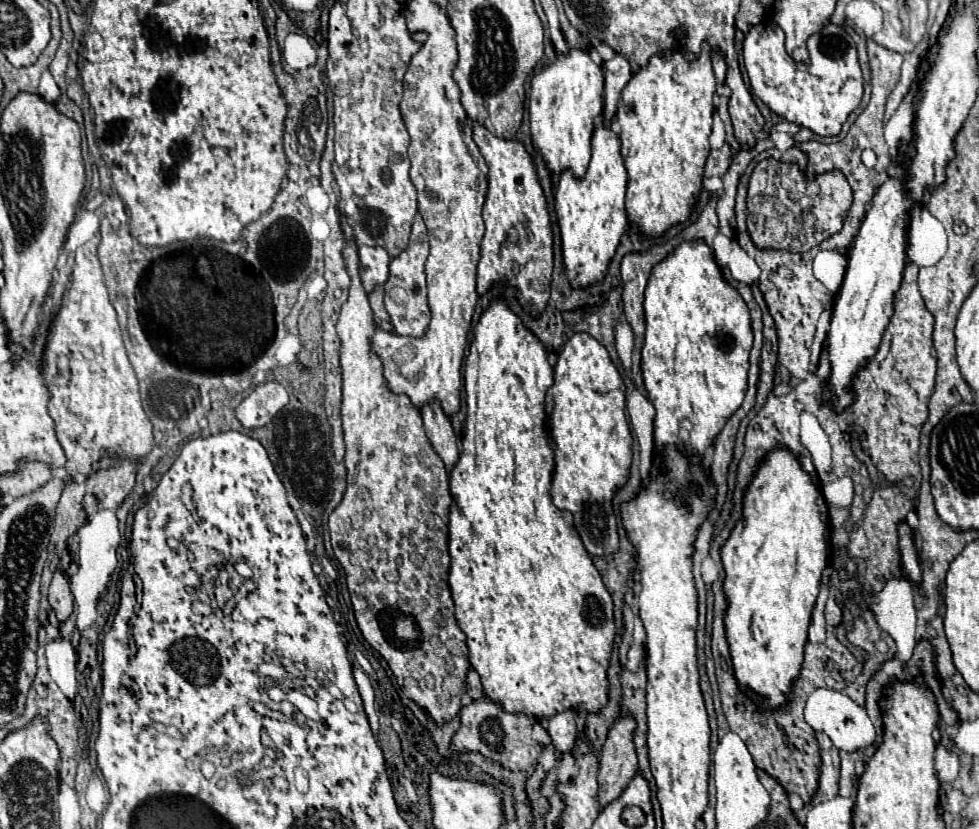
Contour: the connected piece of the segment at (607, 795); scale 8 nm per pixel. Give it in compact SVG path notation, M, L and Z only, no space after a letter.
M620 717L602 747L600 759L598 759L598 805L600 811L616 801L628 783L634 779L638 771L636 751L632 743L632 731L636 723L632 717Z

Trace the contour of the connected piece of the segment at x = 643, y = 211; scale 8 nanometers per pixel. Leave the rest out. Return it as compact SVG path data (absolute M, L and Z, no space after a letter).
M704 45L702 49L702 55L698 59L694 59L692 55L684 55L684 53L674 53L672 57L662 57L662 55L654 55L648 63L646 69L638 69L632 79L628 81L628 85L624 87L622 91L622 101L618 103L618 111L616 111L616 131L618 131L618 137L620 137L620 153L622 153L622 159L624 159L624 167L628 171L628 189L626 189L626 213L628 213L628 221L630 225L638 227L638 231L646 237L646 239L654 239L654 237L660 237L664 235L670 227L678 225L678 223L684 223L690 219L692 211L694 211L694 205L700 197L700 191L702 191L702 179L704 179L704 165L706 165L706 159L708 159L708 153L710 153L710 143L708 143L708 137L710 137L710 131L712 131L712 113L714 113L714 91L716 91L716 81L714 81L714 73L712 73L712 63L710 63L710 51L708 51L708 45Z

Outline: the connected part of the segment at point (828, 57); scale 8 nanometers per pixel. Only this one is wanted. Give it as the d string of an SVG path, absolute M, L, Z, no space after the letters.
M766 19L750 29L744 41L744 65L756 97L760 97L778 117L812 129L816 135L834 137L842 123L860 105L862 71L852 37L836 25L824 27L808 39L810 65L794 63L784 49L782 29Z

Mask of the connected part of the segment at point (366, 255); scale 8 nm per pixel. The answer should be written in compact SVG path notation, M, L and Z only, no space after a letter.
M358 247L360 257L360 279L366 293L372 293L376 287L384 285L388 279L388 263L390 255L384 249L368 249Z

